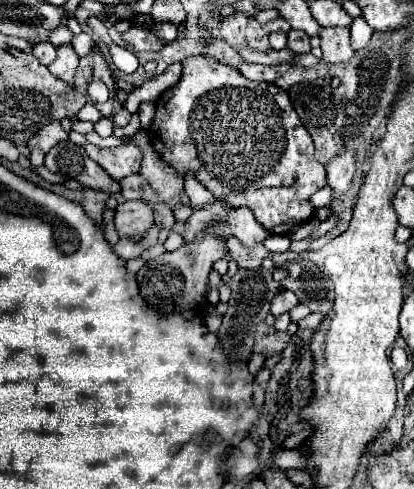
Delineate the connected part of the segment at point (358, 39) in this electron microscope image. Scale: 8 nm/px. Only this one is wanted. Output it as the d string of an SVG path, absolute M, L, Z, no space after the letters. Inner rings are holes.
M356 18L356 20L352 22L350 30L352 30L350 40L352 40L352 48L354 48L354 50L364 48L364 46L368 44L368 40L370 40L372 32L374 32L374 30L366 24L366 20L362 20L362 18Z

